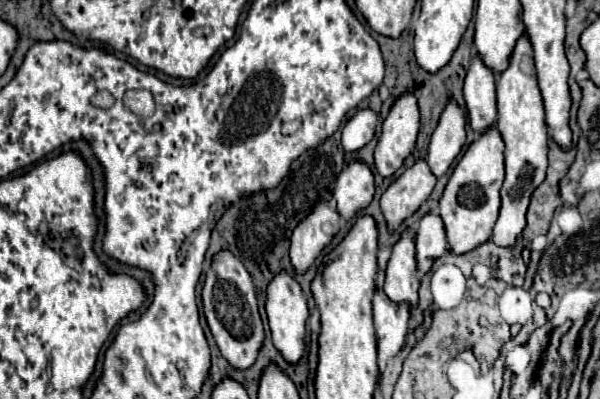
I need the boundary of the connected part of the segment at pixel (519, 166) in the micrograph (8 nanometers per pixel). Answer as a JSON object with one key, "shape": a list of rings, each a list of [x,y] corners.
{"shape":[[[526,35],[514,47],[514,55],[510,59],[508,69],[496,81],[496,101],[498,101],[498,133],[504,141],[504,167],[506,179],[500,189],[502,207],[500,217],[494,225],[492,241],[498,247],[514,247],[522,229],[526,227],[526,209],[530,203],[532,191],[544,181],[546,175],[546,153],[548,153],[548,127],[544,121],[544,107],[542,95],[538,91],[532,47]]]}

